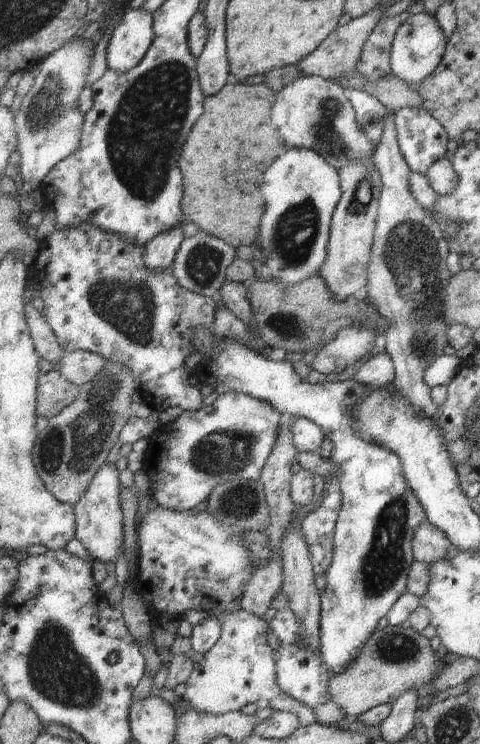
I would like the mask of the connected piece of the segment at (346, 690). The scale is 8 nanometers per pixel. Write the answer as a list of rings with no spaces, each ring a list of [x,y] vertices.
[[[388,625],[382,630],[376,632],[367,640],[367,643],[362,647],[361,655],[353,660],[343,673],[331,673],[330,670],[330,701],[339,705],[344,717],[359,718],[365,715],[368,711],[380,705],[393,705],[405,692],[411,688],[417,688],[418,692],[423,694],[429,691],[431,682],[437,678],[437,656],[436,652],[431,650],[429,646],[430,640],[416,632],[409,626],[393,627]]]

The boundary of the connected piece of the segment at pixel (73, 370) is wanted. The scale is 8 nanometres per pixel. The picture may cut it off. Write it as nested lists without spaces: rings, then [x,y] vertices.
[[[67,351],[60,365],[58,372],[72,384],[81,386],[90,382],[96,375],[99,375],[106,366],[106,358],[88,351]]]

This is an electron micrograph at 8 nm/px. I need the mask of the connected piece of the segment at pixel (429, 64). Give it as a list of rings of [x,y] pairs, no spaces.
[[[430,13],[412,15],[397,32],[392,48],[392,72],[407,87],[419,86],[442,64],[446,56],[448,37],[436,16]]]

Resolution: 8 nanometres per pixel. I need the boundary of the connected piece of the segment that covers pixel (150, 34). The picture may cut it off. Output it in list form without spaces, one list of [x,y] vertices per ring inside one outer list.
[[[127,8],[122,19],[115,24],[112,38],[107,50],[108,69],[127,73],[139,67],[154,44],[156,33],[154,30],[155,18],[151,12],[141,9]]]

